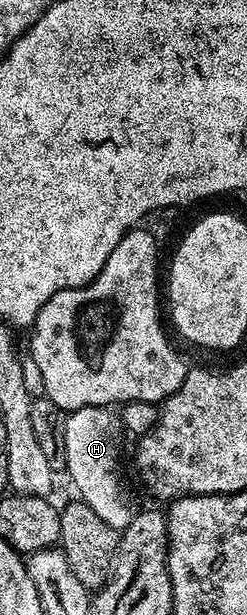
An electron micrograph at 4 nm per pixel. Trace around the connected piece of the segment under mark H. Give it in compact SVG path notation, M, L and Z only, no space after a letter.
M108 406L79 408L66 416L65 473L77 489L78 498L85 501L99 519L118 531L129 525L135 512L127 501L120 473L123 434L120 416Z

